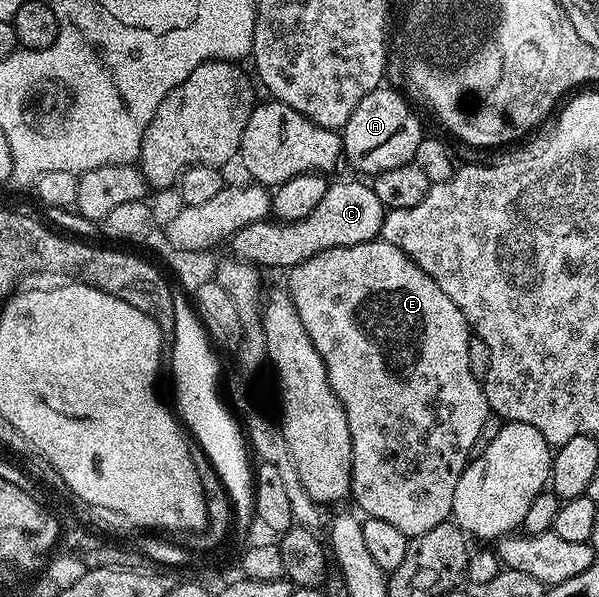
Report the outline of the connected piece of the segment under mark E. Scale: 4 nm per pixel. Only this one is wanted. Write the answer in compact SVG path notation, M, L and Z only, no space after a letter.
M373 241L362 245L326 249L291 268L287 275L286 290L292 297L294 309L298 311L302 325L306 325L306 333L310 333L310 341L314 341L314 347L318 349L318 353L326 365L330 385L342 401L348 418L348 428L352 438L352 489L350 495L353 500L356 498L357 505L355 504L355 506L367 518L395 525L409 537L430 533L430 529L434 529L434 525L449 522L454 505L454 489L458 489L458 477L462 477L465 467L470 462L470 456L477 450L478 444L481 442L480 434L483 433L488 419L490 420L488 402L484 396L481 380L476 379L470 371L470 355L467 352L470 338L468 318L460 312L458 305L454 305L454 301L450 301L450 297L446 297L446 293L442 293L442 289L438 289L436 282L415 261L406 253L402 253L402 249L398 249L393 243Z

